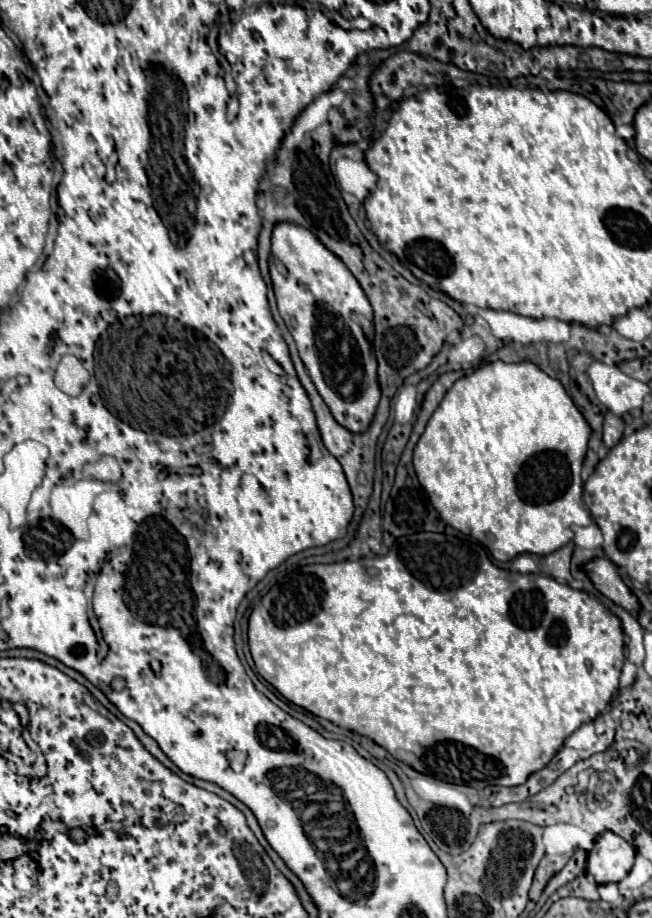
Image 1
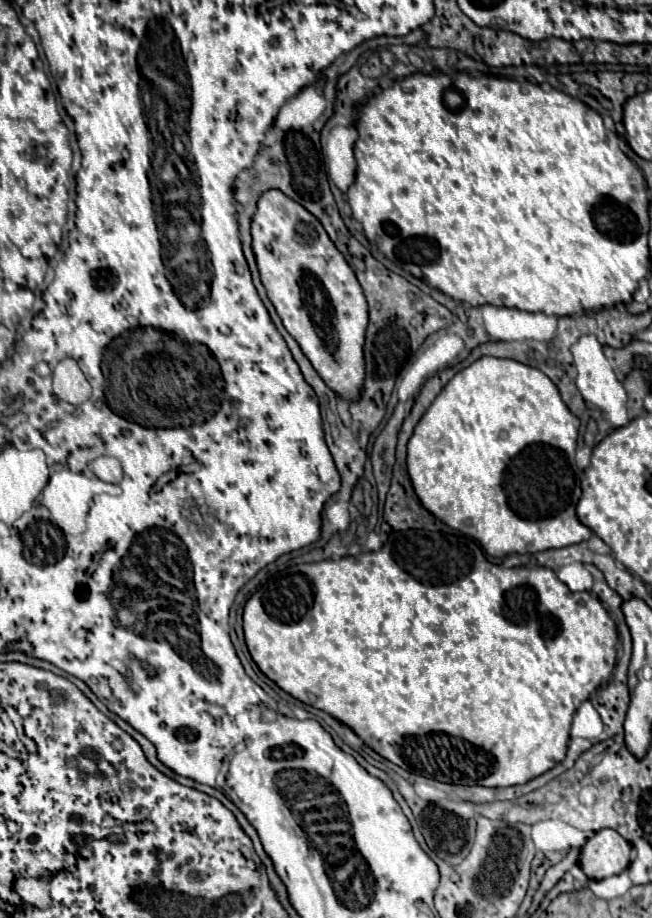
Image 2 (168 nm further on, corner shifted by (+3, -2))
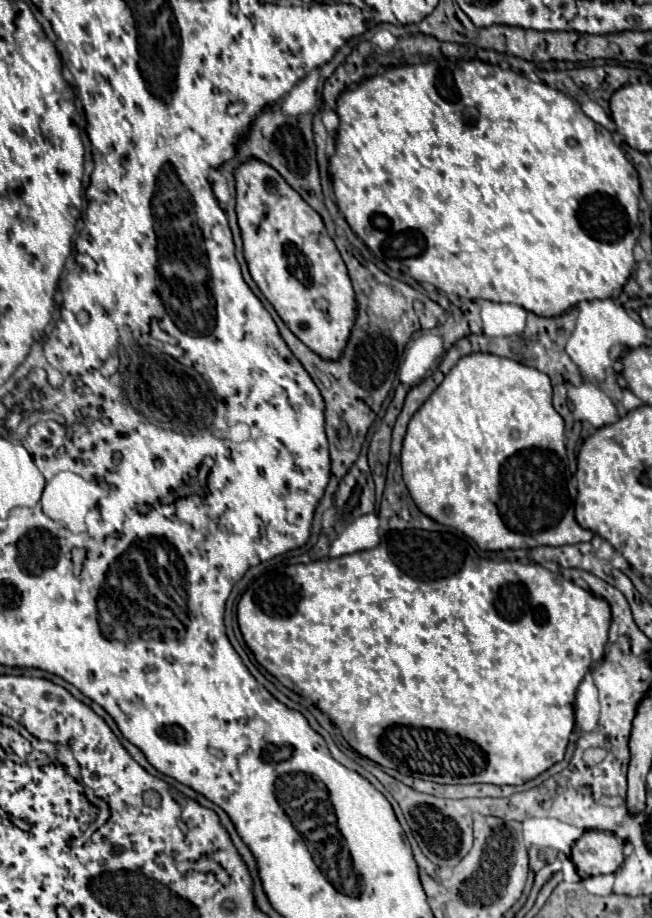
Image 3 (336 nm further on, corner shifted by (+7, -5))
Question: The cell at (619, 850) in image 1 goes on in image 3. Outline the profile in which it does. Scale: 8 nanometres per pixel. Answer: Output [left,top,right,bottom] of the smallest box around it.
[571,830,623,876]

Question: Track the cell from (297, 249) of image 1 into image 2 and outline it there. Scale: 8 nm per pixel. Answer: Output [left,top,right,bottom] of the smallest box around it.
[251,189,367,403]

